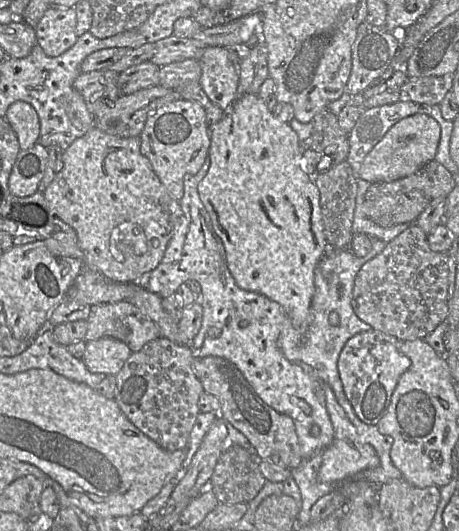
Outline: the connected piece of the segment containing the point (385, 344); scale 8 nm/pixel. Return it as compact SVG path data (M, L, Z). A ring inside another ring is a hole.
M371 330L349 339L340 353L337 367L345 396L366 424L377 425L385 415L399 378L411 366L410 359L399 351L400 342L381 331Z

